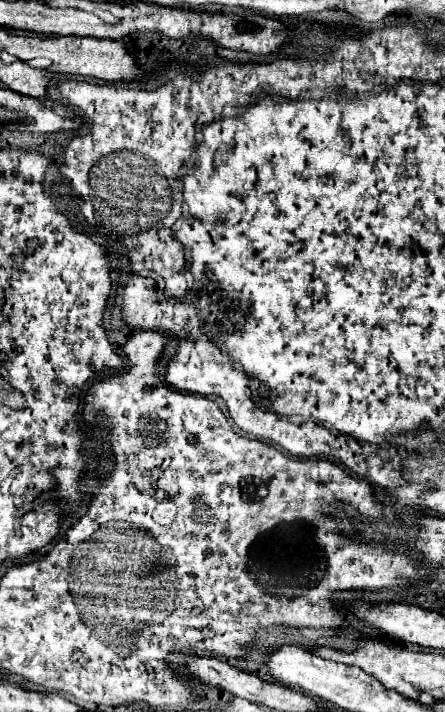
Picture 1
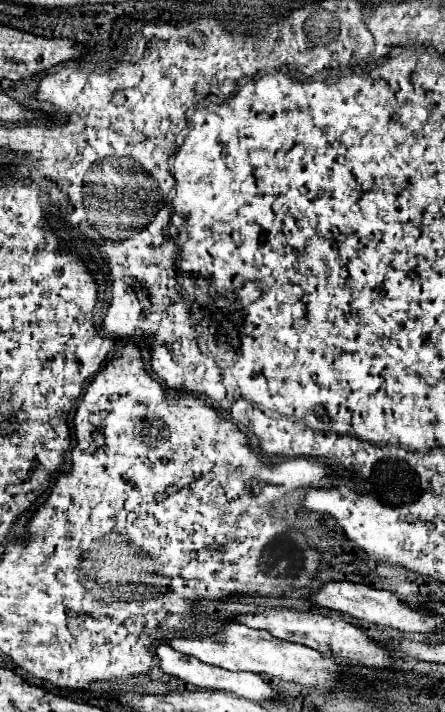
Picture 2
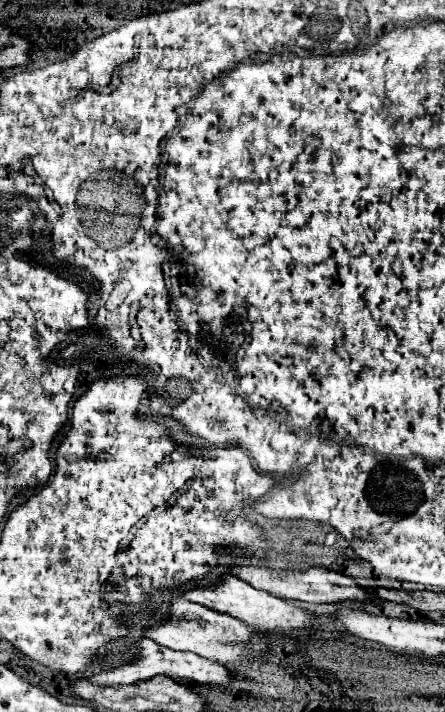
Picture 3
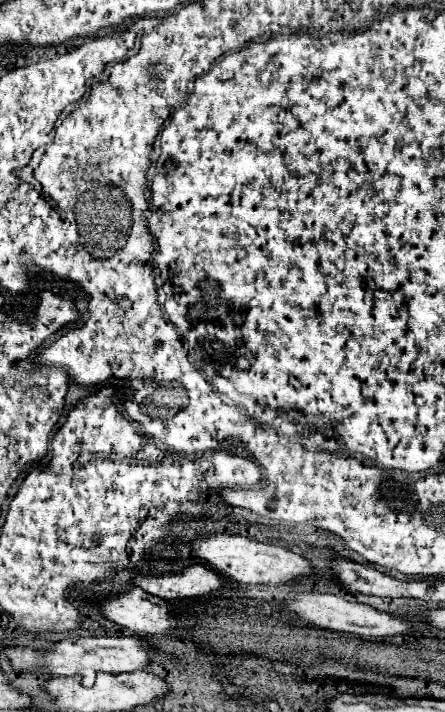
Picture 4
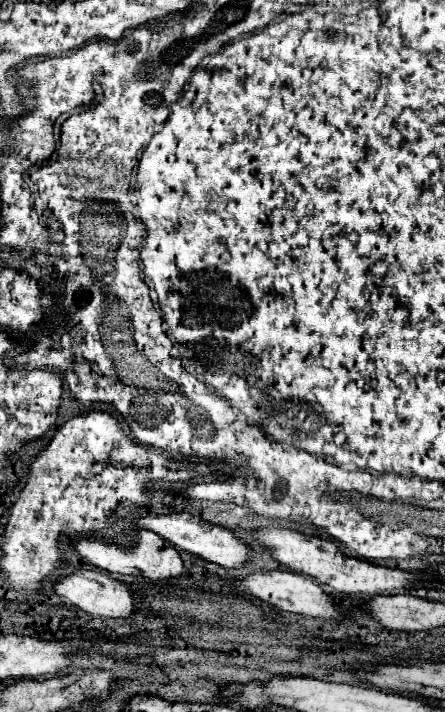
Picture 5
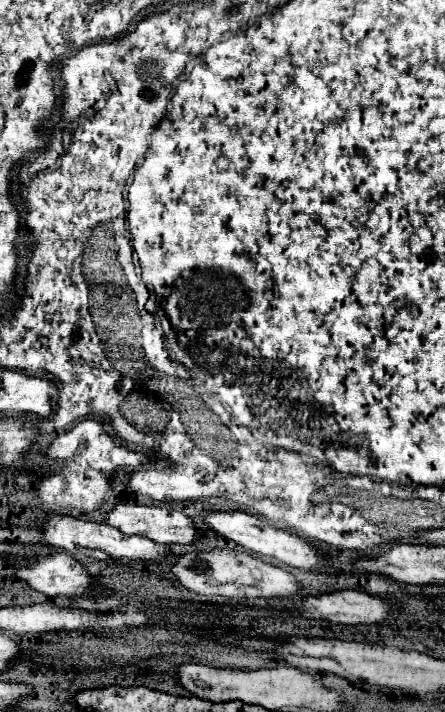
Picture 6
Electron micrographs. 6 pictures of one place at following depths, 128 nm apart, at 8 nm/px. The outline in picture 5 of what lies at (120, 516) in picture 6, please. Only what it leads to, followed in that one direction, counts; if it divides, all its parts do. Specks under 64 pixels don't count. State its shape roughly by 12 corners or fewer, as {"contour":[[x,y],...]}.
{"contour":[[148,514],[152,530],[224,568],[248,560],[244,540],[198,516]]}

